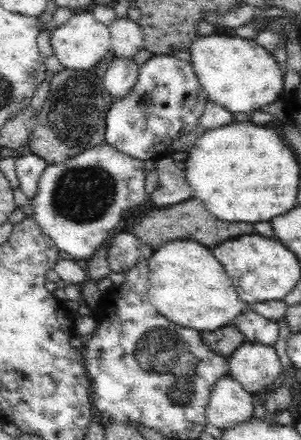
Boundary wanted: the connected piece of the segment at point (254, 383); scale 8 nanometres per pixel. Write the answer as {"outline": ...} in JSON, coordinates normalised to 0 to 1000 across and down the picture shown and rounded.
{"outline":[[[811,780],[761,811],[771,850],[834,895],[910,873],[934,852],[924,802],[910,786]]]}

